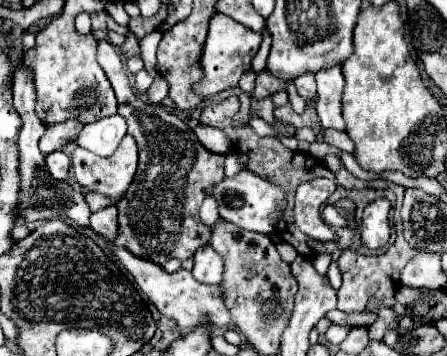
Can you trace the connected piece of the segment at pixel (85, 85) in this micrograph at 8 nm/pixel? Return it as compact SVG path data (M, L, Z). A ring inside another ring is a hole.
M54 18L44 30L36 34L36 46L24 54L24 66L32 70L36 84L36 114L44 124L78 118L82 124L96 122L116 114L114 90L96 62L96 38L92 34L78 34L74 20Z

